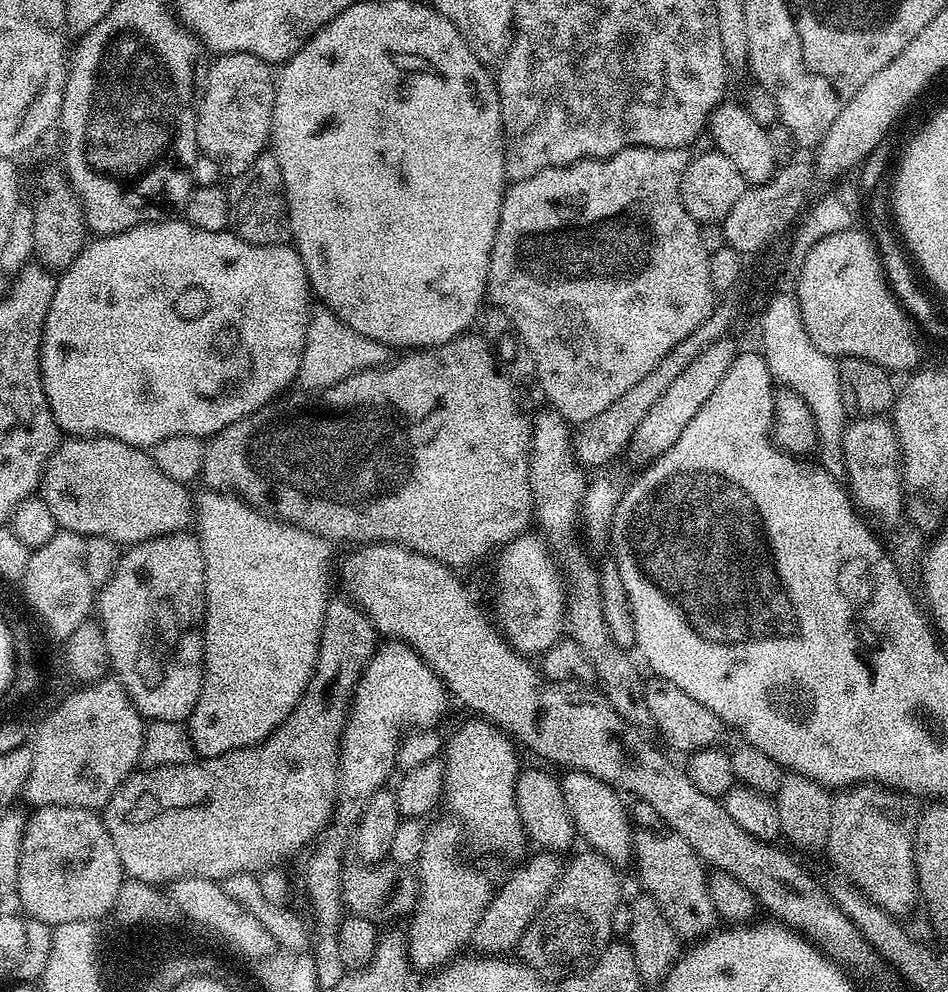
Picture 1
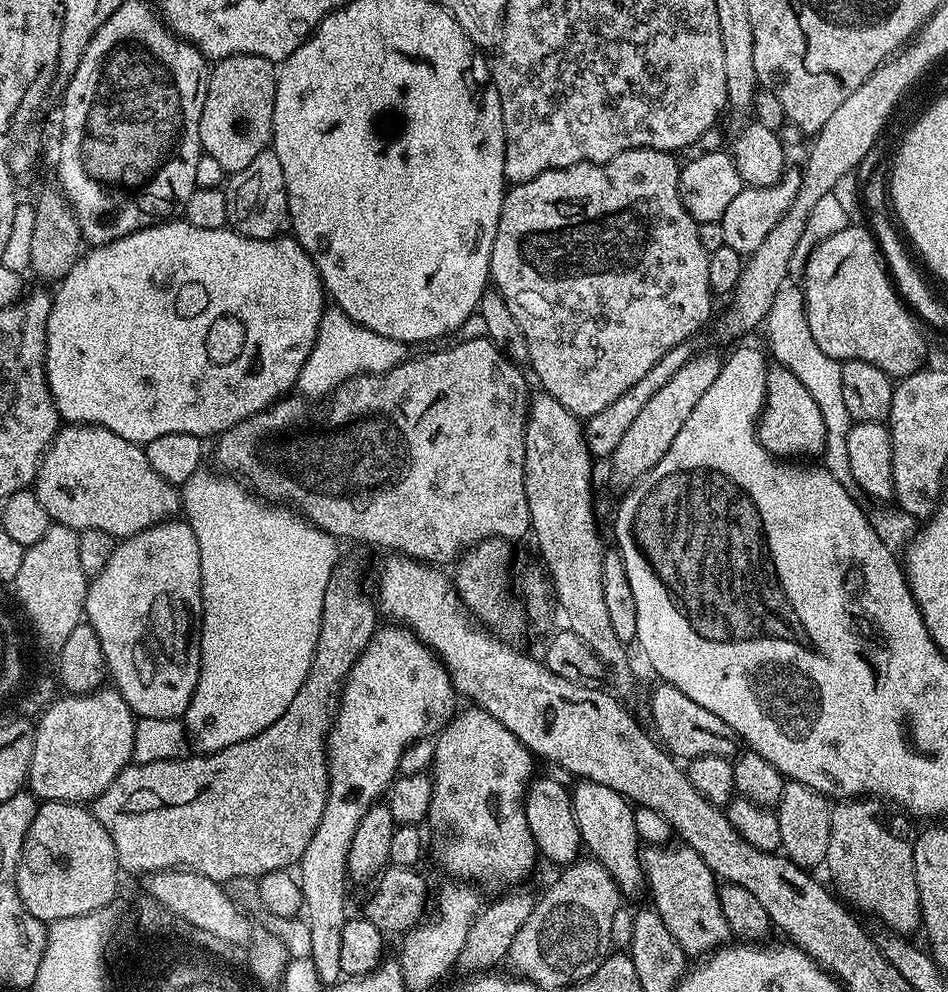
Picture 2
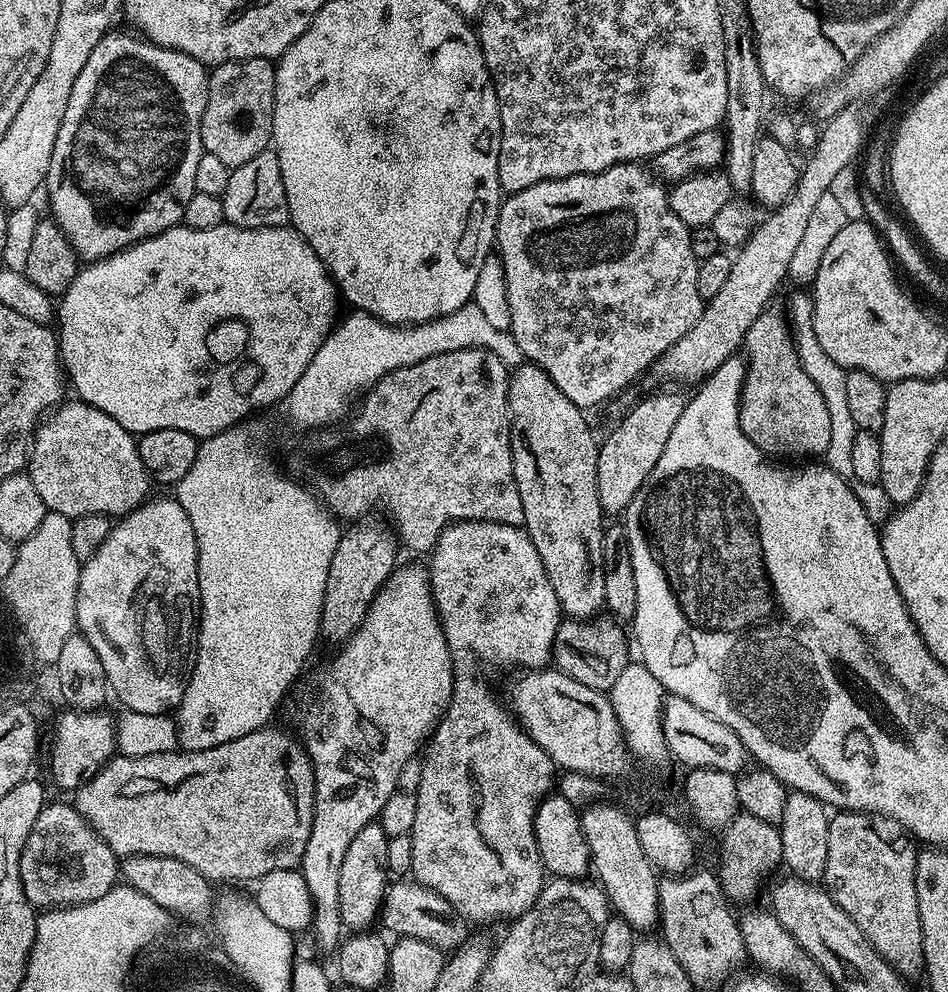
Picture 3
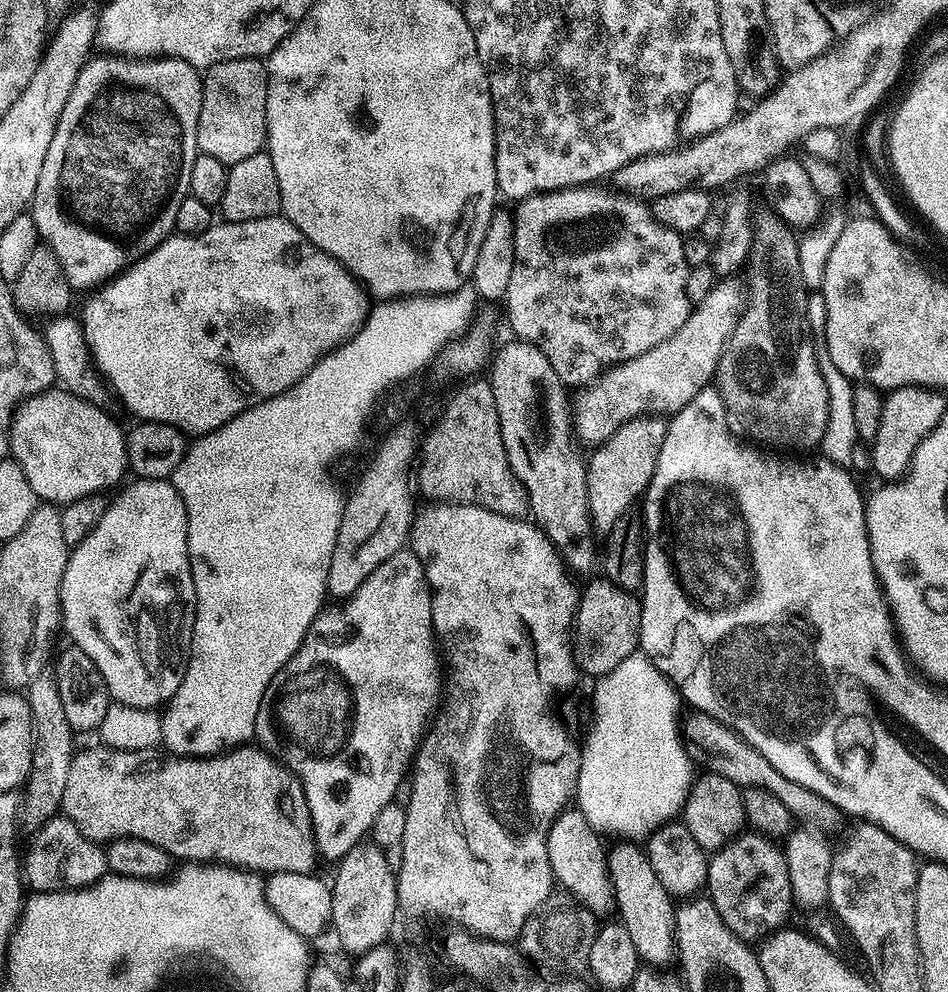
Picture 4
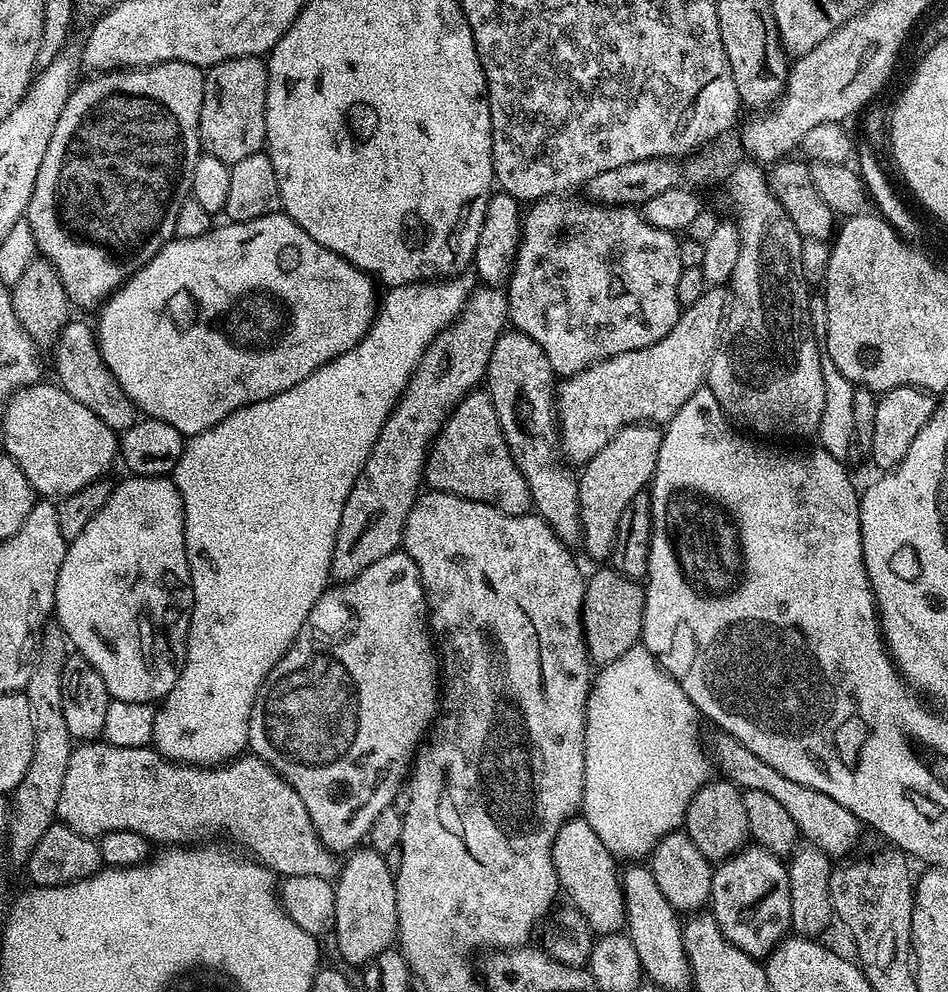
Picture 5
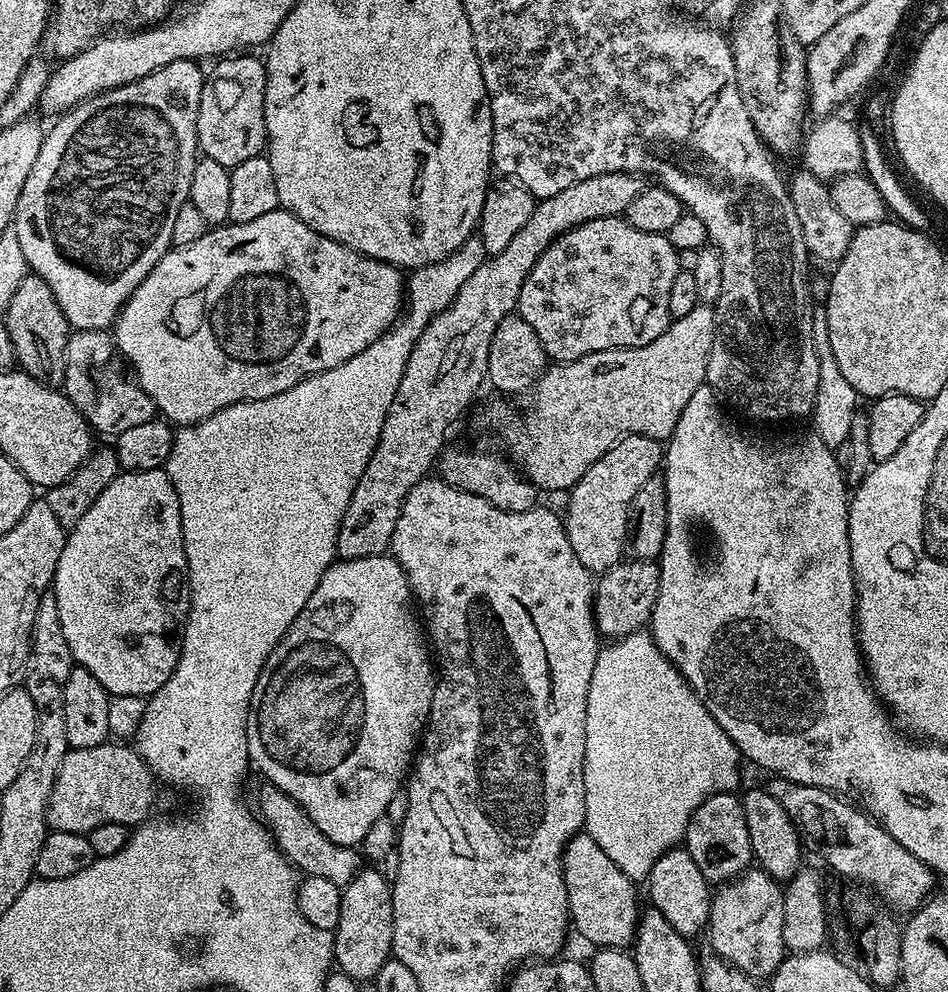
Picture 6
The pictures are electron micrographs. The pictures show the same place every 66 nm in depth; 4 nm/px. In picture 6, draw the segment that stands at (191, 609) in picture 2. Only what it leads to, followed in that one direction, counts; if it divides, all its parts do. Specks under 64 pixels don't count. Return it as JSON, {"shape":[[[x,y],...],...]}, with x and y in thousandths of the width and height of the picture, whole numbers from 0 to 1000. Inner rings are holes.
{"shape":[[[172,472],[150,474],[149,476],[128,475],[127,479],[118,483],[116,490],[112,490],[112,494],[108,494],[108,498],[103,498],[103,502],[99,502],[99,510],[95,510],[95,514],[91,514],[91,518],[86,518],[85,524],[68,541],[65,563],[61,563],[59,568],[59,577],[55,580],[53,597],[61,607],[61,623],[65,627],[65,639],[70,639],[70,647],[76,656],[77,666],[83,672],[95,675],[95,679],[99,679],[99,683],[103,683],[103,688],[108,688],[115,703],[141,701],[155,704],[165,699],[177,686],[179,679],[184,679],[184,675],[188,671],[192,634],[200,615],[200,595],[198,594],[198,568],[192,542],[190,507],[177,477]]]}

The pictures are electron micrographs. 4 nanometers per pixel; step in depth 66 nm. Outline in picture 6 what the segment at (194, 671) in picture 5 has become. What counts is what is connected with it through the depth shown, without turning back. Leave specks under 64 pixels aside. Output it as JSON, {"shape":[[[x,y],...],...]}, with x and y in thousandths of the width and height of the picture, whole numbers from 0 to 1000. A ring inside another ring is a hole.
{"shape":[[[499,236],[492,245],[487,247],[479,256],[475,256],[469,262],[463,262],[460,266],[455,266],[448,270],[438,271],[429,279],[428,282],[428,309],[423,314],[419,324],[403,338],[398,341],[390,349],[386,349],[386,353],[382,353],[382,357],[373,357],[373,361],[369,361],[365,365],[361,365],[361,369],[352,369],[352,373],[340,373],[335,377],[331,377],[327,381],[323,381],[319,385],[314,385],[314,389],[306,389],[306,393],[297,393],[297,397],[289,397],[285,401],[276,401],[275,403],[252,403],[249,407],[238,409],[234,413],[230,413],[226,417],[222,417],[222,421],[209,424],[208,427],[200,427],[191,430],[189,434],[182,439],[181,453],[179,454],[179,462],[173,467],[172,473],[177,477],[179,486],[184,490],[184,494],[188,498],[188,506],[190,507],[190,517],[192,518],[192,542],[194,543],[194,557],[196,558],[196,567],[198,568],[198,594],[200,595],[200,615],[198,616],[198,624],[194,626],[192,634],[192,648],[190,651],[190,662],[188,663],[188,671],[184,675],[184,679],[179,679],[177,686],[165,697],[160,702],[155,703],[153,719],[150,720],[148,731],[145,733],[141,741],[141,753],[148,762],[156,770],[156,774],[160,777],[160,781],[166,787],[177,790],[182,790],[186,794],[195,794],[198,798],[207,798],[205,809],[201,811],[201,819],[209,819],[211,815],[211,831],[228,831],[228,839],[236,839],[236,847],[253,847],[253,839],[245,839],[245,831],[262,831],[262,823],[268,825],[268,829],[276,829],[273,822],[263,811],[257,811],[253,807],[253,789],[257,786],[257,781],[261,780],[262,774],[264,778],[264,767],[262,764],[262,713],[264,712],[264,704],[268,692],[272,688],[272,679],[276,675],[276,671],[281,667],[281,663],[291,653],[291,649],[302,638],[304,633],[310,627],[310,623],[323,611],[323,607],[327,603],[327,599],[331,599],[331,591],[335,591],[335,587],[340,583],[340,579],[349,571],[354,560],[354,543],[357,542],[357,534],[359,533],[359,523],[363,521],[365,510],[369,510],[369,502],[373,498],[373,490],[378,490],[378,482],[382,482],[382,474],[386,474],[386,466],[390,466],[390,458],[395,458],[395,450],[399,450],[399,442],[403,438],[403,425],[407,425],[407,417],[411,405],[416,405],[416,397],[420,397],[420,385],[424,385],[424,373],[428,369],[428,365],[432,361],[432,353],[439,347],[439,343],[445,337],[445,333],[454,324],[459,321],[466,313],[470,313],[470,308],[475,308],[475,304],[483,296],[483,292],[487,292],[487,284],[492,284],[492,280],[496,280],[496,276],[500,276],[500,272],[504,272],[504,268],[509,266],[513,261],[513,255],[505,237]]]}

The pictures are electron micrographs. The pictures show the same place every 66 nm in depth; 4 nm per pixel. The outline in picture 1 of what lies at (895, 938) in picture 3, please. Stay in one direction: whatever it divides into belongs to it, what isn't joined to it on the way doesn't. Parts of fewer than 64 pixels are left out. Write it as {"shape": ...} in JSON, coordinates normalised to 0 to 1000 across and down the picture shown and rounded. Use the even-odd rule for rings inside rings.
{"shape":[[[904,790],[881,799],[876,817],[876,841],[871,860],[885,881],[942,925],[961,924],[968,915],[968,888],[964,865],[964,835],[958,831],[958,815],[950,799],[927,790]]]}

